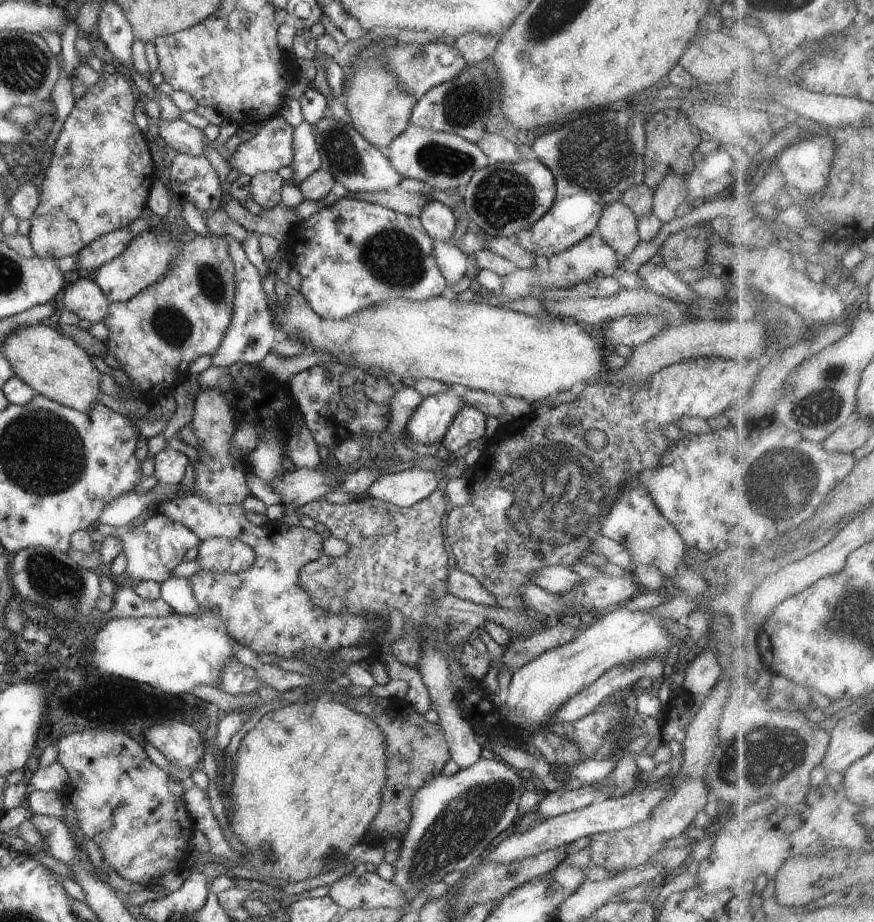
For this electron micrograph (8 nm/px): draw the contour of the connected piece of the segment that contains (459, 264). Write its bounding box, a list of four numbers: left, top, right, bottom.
[434,240,469,286]

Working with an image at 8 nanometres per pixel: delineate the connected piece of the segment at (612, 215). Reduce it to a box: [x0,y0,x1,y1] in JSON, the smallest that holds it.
[597,200,640,260]

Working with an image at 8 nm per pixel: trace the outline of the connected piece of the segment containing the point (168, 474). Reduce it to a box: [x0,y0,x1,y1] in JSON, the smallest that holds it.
[154,447,190,485]

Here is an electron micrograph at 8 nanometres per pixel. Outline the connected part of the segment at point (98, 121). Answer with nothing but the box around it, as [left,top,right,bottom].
[28,71,156,259]

